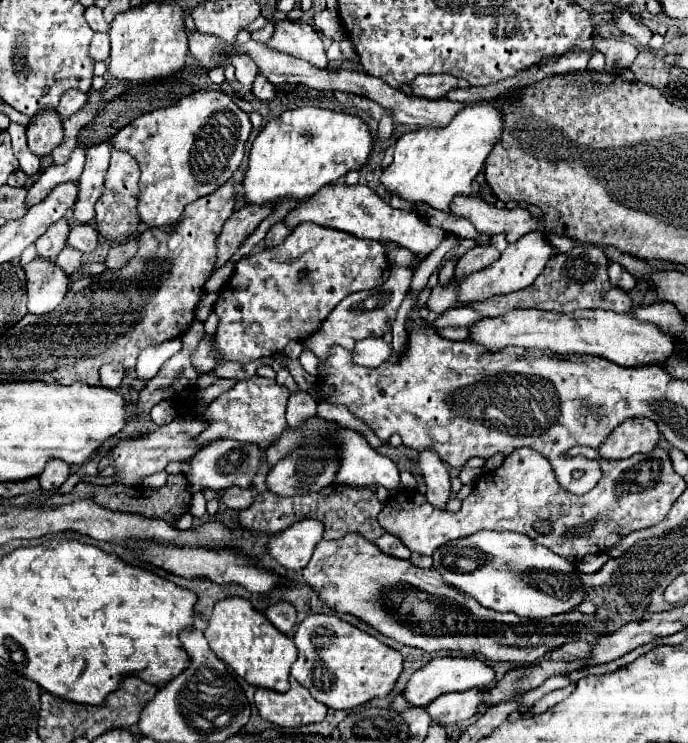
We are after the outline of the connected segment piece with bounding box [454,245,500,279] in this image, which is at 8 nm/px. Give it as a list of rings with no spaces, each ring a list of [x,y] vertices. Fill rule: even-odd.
[[[476,245],[474,249],[470,249],[468,253],[464,253],[458,259],[454,275],[456,275],[456,279],[464,279],[470,273],[480,271],[480,269],[486,269],[488,265],[496,263],[498,257],[500,257],[500,253],[492,245]]]

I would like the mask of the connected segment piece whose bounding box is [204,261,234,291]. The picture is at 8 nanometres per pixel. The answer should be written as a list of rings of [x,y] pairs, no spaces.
[[[228,261],[222,269],[218,269],[216,273],[212,273],[212,275],[208,277],[204,289],[206,289],[206,291],[220,291],[220,289],[228,283],[228,279],[230,279],[230,275],[232,275],[232,269],[234,269],[234,263]]]

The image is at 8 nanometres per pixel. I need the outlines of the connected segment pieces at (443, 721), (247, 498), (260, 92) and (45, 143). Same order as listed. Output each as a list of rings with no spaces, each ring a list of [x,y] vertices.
[[[470,689],[466,693],[446,693],[432,701],[426,711],[432,721],[444,727],[454,727],[466,719],[470,719],[480,707],[480,689]]]
[[[230,487],[226,491],[220,493],[220,499],[230,507],[230,509],[246,509],[248,505],[252,505],[254,497],[250,489],[242,489],[242,487]]]
[[[258,73],[254,83],[252,83],[252,93],[258,101],[274,101],[276,99],[276,91],[274,91],[274,85],[262,75]]]
[[[44,109],[44,113],[36,113],[26,127],[28,147],[38,157],[50,155],[54,147],[62,141],[62,119],[56,109]]]

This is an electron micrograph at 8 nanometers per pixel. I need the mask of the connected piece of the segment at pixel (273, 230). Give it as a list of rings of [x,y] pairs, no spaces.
[[[280,221],[280,223],[270,227],[270,231],[266,233],[264,241],[266,241],[268,247],[274,247],[274,245],[280,245],[286,239],[286,235],[290,235],[290,227],[284,221]]]

